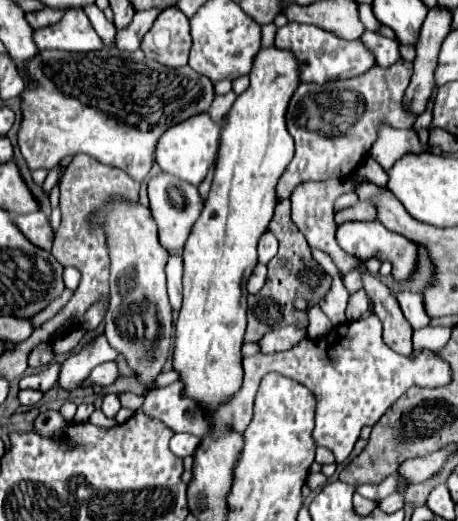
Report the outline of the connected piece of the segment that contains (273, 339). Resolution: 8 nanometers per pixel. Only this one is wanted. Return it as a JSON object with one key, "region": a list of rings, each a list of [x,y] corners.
{"region":[[[286,326],[286,328],[272,330],[272,332],[268,332],[268,336],[262,336],[262,338],[258,340],[260,352],[262,352],[262,354],[274,354],[274,352],[290,350],[290,348],[296,346],[304,336],[306,336],[306,330],[304,330],[304,328],[296,328],[296,326]]]}

